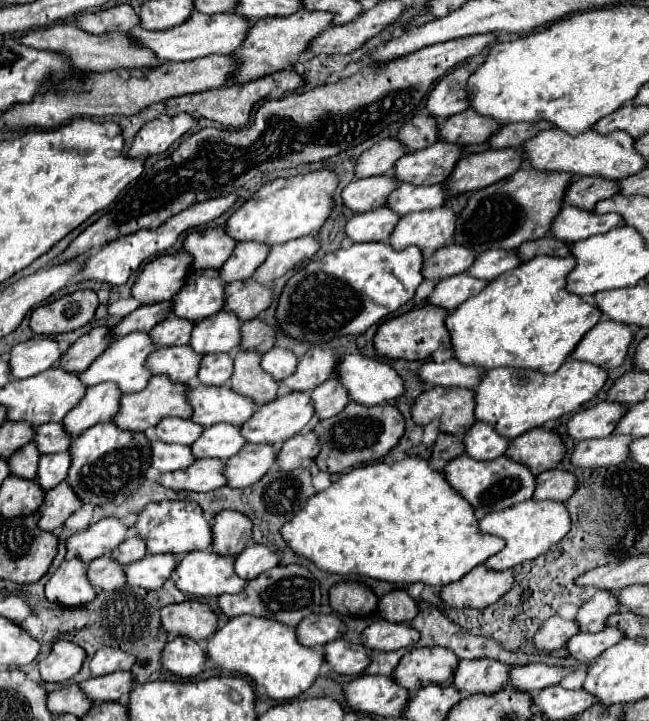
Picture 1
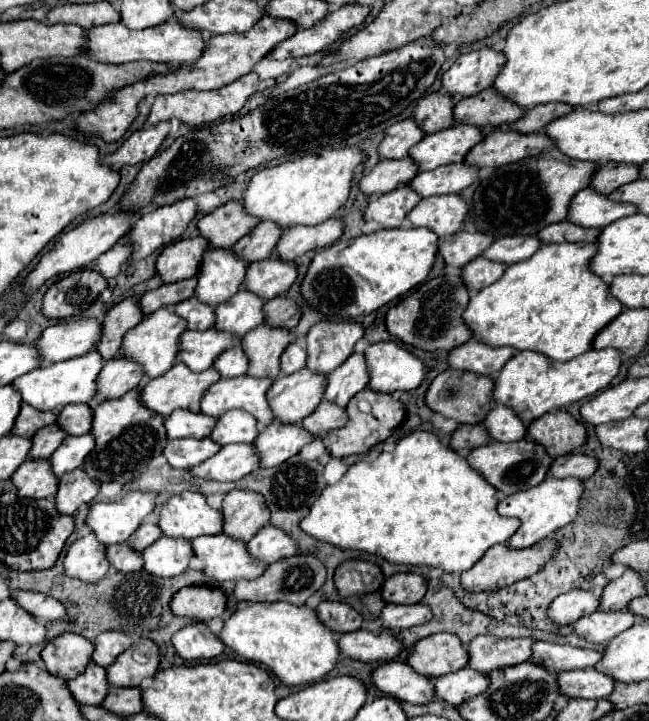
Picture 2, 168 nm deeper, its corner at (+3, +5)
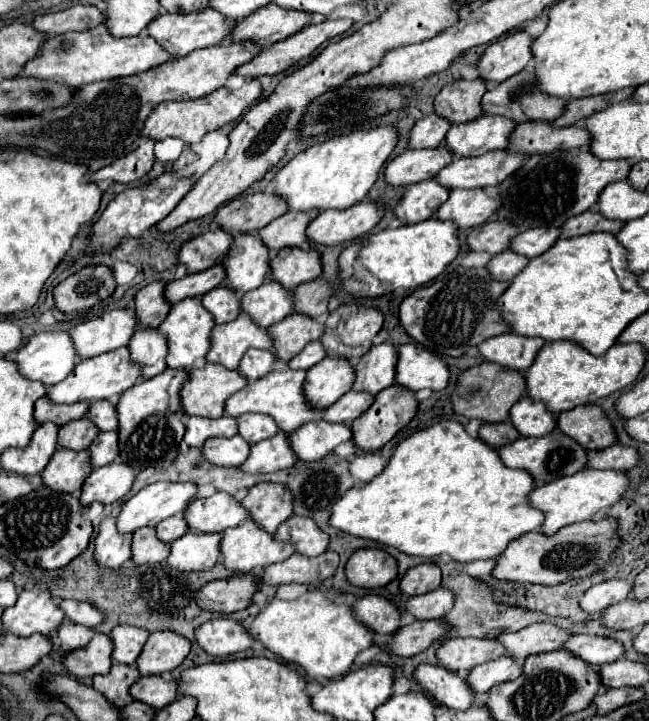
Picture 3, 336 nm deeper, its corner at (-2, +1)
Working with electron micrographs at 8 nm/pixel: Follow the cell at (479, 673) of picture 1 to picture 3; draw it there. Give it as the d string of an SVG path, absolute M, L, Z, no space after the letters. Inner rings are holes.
M539 622L531 624L519 632L503 632L497 640L501 640L507 648L507 654L513 658L527 658L531 654L541 652L553 652L557 648L563 648L563 644L573 634L565 628L559 628L551 622Z

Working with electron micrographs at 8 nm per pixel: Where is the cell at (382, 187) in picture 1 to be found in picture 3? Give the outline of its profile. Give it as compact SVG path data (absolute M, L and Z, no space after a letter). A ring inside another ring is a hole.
M445 146L431 150L405 150L393 158L385 168L385 180L391 186L409 186L421 180L435 178L441 168L453 162L455 154L449 154Z

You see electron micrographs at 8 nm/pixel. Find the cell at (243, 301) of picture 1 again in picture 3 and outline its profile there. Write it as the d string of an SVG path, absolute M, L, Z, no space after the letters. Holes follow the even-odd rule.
M313 246L309 250L281 248L271 260L271 276L287 288L313 280L321 272L321 254Z

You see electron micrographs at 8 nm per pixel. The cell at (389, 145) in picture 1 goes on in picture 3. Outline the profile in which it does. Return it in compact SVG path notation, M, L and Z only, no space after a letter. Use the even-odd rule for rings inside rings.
M437 114L425 116L413 126L409 144L413 148L437 148L445 140L445 134L449 128L451 128L451 122L447 122L445 118Z

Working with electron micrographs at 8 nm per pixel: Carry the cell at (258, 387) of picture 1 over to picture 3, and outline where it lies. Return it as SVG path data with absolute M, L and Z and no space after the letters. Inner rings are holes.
M295 312L283 318L281 322L273 324L269 332L275 342L275 356L283 362L289 362L295 354L301 352L305 344L321 338L321 334L325 332L325 324L319 324L317 320Z

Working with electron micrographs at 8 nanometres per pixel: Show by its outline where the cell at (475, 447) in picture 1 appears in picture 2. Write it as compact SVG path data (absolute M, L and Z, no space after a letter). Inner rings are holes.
M494 406L482 426L488 430L488 436L494 442L516 442L524 438L526 426L524 422L508 408L508 406Z

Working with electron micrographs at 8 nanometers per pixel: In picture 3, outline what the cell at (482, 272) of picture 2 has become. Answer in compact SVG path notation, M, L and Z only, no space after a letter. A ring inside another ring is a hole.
M505 250L501 254L497 254L491 262L489 262L489 272L495 280L505 280L505 282L511 282L525 266L529 264L527 258L519 256L517 252L511 252L511 250Z

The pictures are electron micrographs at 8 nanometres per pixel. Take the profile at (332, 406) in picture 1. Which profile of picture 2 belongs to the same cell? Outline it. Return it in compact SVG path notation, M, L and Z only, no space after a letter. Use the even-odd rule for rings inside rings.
M352 354L342 366L326 376L324 398L340 408L346 408L348 400L364 390L368 384L368 370L362 354Z

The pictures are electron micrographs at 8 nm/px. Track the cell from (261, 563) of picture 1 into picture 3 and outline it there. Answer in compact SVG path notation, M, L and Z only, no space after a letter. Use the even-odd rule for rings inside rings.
M291 516L289 520L285 520L277 528L275 538L295 544L297 552L305 556L319 556L329 546L329 536L319 530L319 526L311 518L301 516Z

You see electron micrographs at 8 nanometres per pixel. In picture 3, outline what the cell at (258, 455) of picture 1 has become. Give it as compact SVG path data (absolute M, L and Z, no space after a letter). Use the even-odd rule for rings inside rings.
M321 418L303 424L299 430L291 432L291 446L301 460L313 462L321 460L333 452L341 442L351 440L351 428L347 424L331 424Z

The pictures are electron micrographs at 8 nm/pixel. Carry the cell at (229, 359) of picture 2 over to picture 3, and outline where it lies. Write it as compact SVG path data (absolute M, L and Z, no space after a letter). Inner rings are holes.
M251 348L245 352L243 360L241 360L241 366L239 366L239 372L249 380L257 380L265 374L269 374L273 368L275 368L275 354L271 350L257 350L257 348Z

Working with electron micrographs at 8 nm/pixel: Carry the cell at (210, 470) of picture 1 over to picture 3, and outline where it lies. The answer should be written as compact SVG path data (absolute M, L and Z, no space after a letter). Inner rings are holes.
M279 430L273 438L257 442L251 446L251 454L241 466L245 472L275 472L291 468L297 462L297 454L289 446L289 434Z

